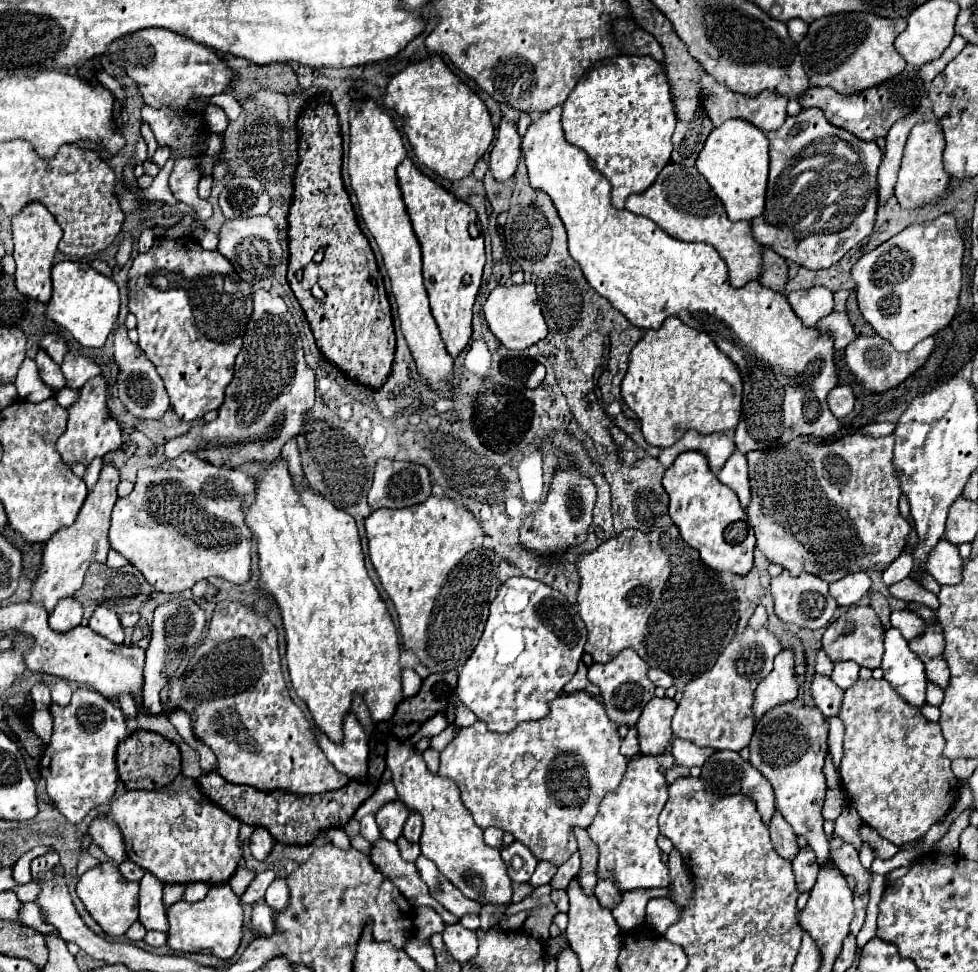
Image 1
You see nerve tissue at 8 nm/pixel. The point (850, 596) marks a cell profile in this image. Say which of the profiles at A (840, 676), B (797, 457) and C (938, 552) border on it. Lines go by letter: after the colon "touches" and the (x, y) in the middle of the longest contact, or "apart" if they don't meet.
A: apart
B: touches (847, 575)
C: apart

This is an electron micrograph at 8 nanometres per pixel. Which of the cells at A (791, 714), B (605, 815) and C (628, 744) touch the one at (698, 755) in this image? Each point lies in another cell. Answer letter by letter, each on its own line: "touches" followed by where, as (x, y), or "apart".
A: apart
B: touches (672, 756)
C: apart

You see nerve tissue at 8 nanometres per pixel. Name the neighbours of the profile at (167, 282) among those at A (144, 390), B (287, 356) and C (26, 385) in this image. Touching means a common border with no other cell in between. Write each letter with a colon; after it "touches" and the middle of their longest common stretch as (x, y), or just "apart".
A: touches (157, 373)
B: touches (237, 352)
C: apart

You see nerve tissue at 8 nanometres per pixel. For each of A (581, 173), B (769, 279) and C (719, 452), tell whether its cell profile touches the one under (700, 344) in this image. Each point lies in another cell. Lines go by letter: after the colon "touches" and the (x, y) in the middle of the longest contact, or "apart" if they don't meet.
A: touches (718, 348)
B: apart
C: touches (695, 431)

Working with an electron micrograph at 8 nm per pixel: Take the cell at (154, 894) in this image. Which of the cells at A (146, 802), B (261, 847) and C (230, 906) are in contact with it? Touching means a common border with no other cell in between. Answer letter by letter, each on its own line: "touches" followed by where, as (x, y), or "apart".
A: touches (155, 877)
B: apart
C: touches (166, 918)

